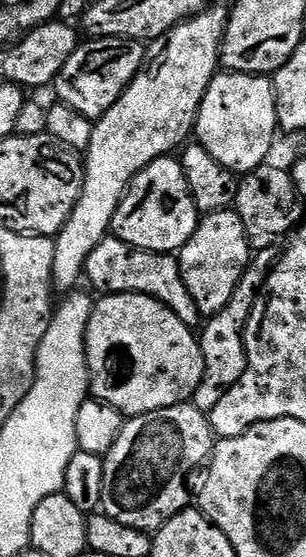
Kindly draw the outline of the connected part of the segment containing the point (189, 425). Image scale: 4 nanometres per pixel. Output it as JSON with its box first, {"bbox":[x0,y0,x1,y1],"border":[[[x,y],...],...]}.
{"bbox":[102,401,217,533],"border":[[[191,401],[178,403],[169,409],[157,409],[153,413],[130,416],[124,422],[117,441],[113,441],[113,449],[102,456],[102,514],[113,517],[113,521],[121,521],[121,525],[129,525],[129,529],[148,533],[160,531],[177,513],[188,510],[187,478],[191,471],[199,466],[200,470],[210,460],[216,442],[217,436],[211,429],[210,418],[198,411]]]}

